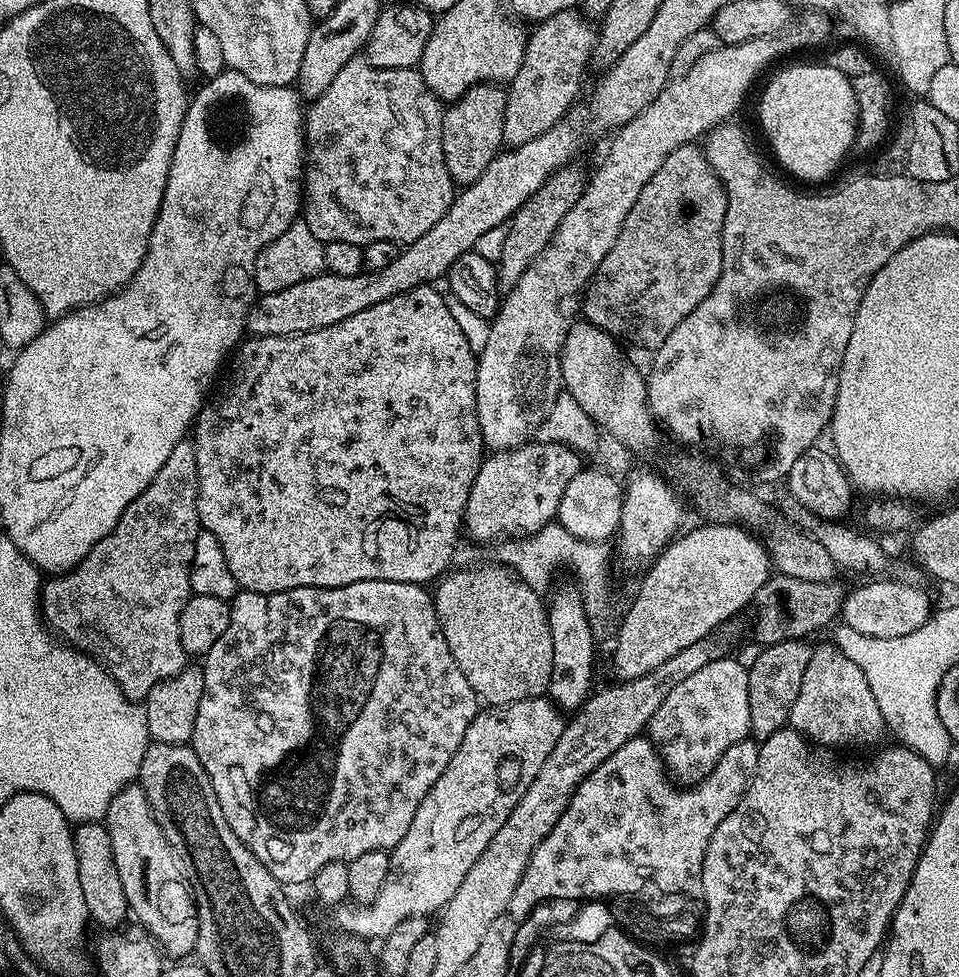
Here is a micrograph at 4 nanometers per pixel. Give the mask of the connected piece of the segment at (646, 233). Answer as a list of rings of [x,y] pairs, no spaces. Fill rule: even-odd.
[[[696,144],[678,146],[662,166],[642,186],[638,202],[630,206],[626,222],[618,234],[618,242],[610,246],[610,254],[602,258],[598,270],[582,297],[582,316],[587,323],[597,324],[604,332],[655,350],[670,338],[674,326],[714,290],[718,274],[722,274],[722,226],[726,222],[726,194],[722,182],[704,157],[703,147]]]

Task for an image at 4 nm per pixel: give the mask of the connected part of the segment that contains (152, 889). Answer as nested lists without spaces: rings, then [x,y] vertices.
[[[139,783],[127,784],[112,799],[106,823],[110,842],[114,846],[118,878],[122,878],[122,890],[126,890],[128,907],[134,920],[136,916],[135,923],[152,935],[165,957],[191,957],[196,950],[200,929],[196,917],[196,897],[184,879],[172,847],[166,842]]]

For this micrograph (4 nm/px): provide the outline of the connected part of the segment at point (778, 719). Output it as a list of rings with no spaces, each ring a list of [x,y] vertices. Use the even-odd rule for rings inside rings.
[[[787,640],[770,644],[759,649],[760,653],[756,656],[753,664],[747,665],[748,685],[750,686],[750,726],[751,735],[757,741],[762,742],[770,738],[779,728],[788,724],[788,715],[794,706],[794,698],[798,698],[798,690],[802,690],[802,678],[806,674],[806,665],[810,663],[812,657],[813,645],[804,640]]]

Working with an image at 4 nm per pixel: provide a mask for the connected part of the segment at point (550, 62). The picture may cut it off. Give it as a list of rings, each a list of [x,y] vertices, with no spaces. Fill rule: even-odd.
[[[576,8],[562,10],[539,21],[531,29],[526,54],[522,58],[522,70],[518,70],[507,89],[505,145],[525,144],[530,138],[538,138],[538,134],[546,134],[550,126],[569,112],[592,64],[597,33],[597,29]]]

